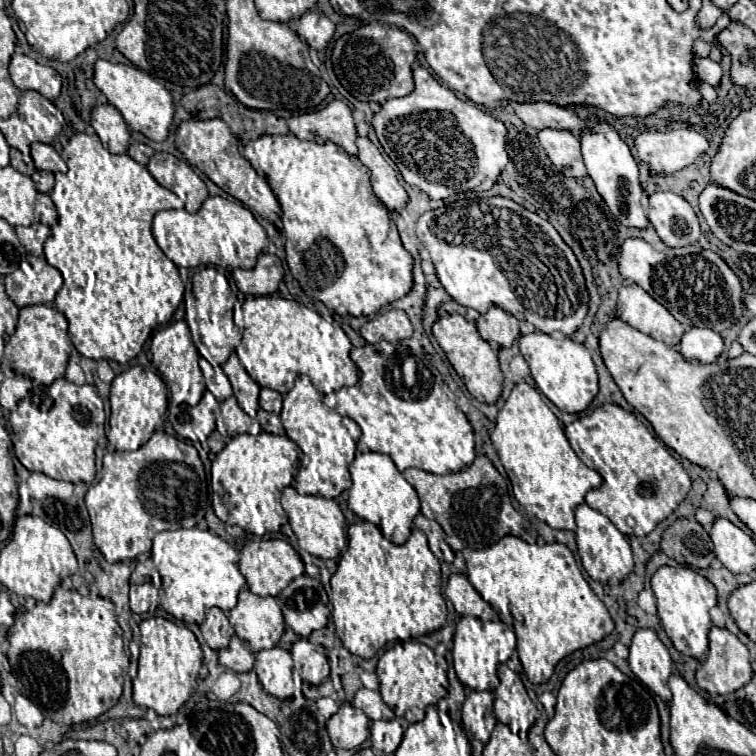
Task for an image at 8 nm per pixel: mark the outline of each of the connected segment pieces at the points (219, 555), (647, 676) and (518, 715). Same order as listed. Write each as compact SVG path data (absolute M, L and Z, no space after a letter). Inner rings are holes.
M197 527L161 531L153 537L151 557L153 562L149 558L137 563L130 583L140 585L149 582L157 589L161 587L161 607L185 623L201 623L205 619L205 609L211 607L219 607L223 611L233 609L237 605L237 593L245 587L245 577L239 573L237 549L211 531L201 531Z
M639 629L629 645L629 667L631 671L661 699L669 701L671 691L667 685L673 673L673 661L667 647L661 643L653 629Z
M501 663L497 667L497 675L500 684L495 689L495 717L526 743L529 727L535 723L539 711L529 699L518 673Z

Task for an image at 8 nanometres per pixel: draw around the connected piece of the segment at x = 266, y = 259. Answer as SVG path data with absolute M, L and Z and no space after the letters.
M263 253L253 269L233 269L233 279L245 295L273 295L283 279L283 265L279 257Z

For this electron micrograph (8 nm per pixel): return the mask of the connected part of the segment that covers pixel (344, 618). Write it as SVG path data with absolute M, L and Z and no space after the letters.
M367 521L355 523L347 529L347 551L337 563L337 571L331 577L332 620L341 643L363 659L371 659L389 641L409 641L421 635L441 629L447 621L447 607L441 595L441 567L439 559L431 553L427 537L413 529L405 545L395 545L387 541L379 527Z

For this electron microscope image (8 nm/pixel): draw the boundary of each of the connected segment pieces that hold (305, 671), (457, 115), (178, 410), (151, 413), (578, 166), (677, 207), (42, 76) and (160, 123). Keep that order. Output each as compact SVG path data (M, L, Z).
M301 638L292 646L291 655L294 665L301 665L301 677L307 683L319 685L330 675L327 657L317 651L308 639Z
M415 65L413 79L415 89L409 95L383 103L381 111L373 117L373 127L385 153L395 161L403 179L411 187L419 187L431 199L447 199L459 191L489 191L509 161L505 151L505 125L481 111L475 103L461 101L453 91L439 85L425 67Z
M205 391L203 399L195 407L173 405L169 409L169 421L179 437L203 443L215 431L217 405L217 399L209 391Z
M133 365L119 373L111 383L111 417L109 417L109 443L117 451L135 451L149 441L151 433L163 425L167 411L167 387L163 379L141 365Z
M543 129L539 131L539 143L547 151L555 169L565 177L581 179L587 175L579 149L581 143L573 133L561 129Z
M651 193L647 217L661 241L669 247L685 247L701 237L699 219L693 207L675 193Z
M15 53L11 57L9 75L21 91L33 89L49 101L55 101L61 93L61 75L47 65L39 65L35 59L23 53Z
M99 59L95 63L95 85L103 91L103 95L109 99L113 107L119 109L127 125L135 131L141 131L151 141L165 141L169 137L169 127L173 123L175 115L175 103L171 93L159 85L155 79L151 79L145 71L141 71L135 65L125 63L109 63Z

